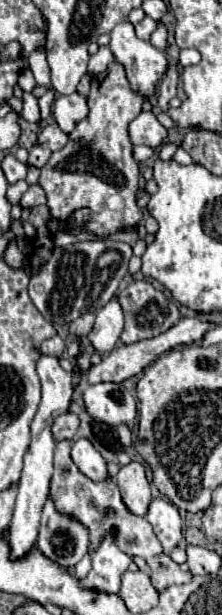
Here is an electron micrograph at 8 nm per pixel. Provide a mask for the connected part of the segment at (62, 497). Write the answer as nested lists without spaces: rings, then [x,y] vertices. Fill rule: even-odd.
[[[69,440],[57,442],[57,446],[55,446],[55,470],[53,470],[53,476],[51,476],[51,496],[57,504],[57,508],[61,508],[61,512],[69,512],[69,516],[77,516],[85,526],[89,526],[89,530],[93,532],[91,550],[97,548],[97,544],[101,542],[101,536],[105,532],[115,528],[119,548],[129,556],[141,556],[141,558],[147,560],[149,568],[151,568],[151,580],[153,580],[153,586],[157,590],[163,590],[163,588],[173,586],[173,584],[185,584],[185,572],[169,556],[165,556],[161,552],[161,544],[153,536],[153,528],[149,528],[149,522],[143,516],[141,518],[133,516],[125,508],[121,494],[117,492],[115,480],[107,478],[105,484],[97,484],[97,482],[89,480],[73,464],[69,452],[71,452]],[[157,568],[161,568],[161,572],[157,572]]]

